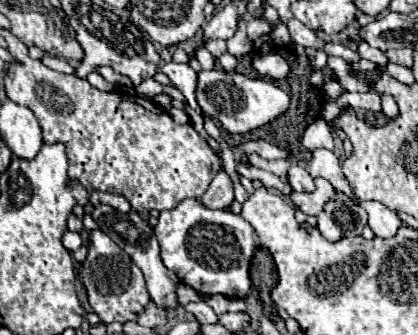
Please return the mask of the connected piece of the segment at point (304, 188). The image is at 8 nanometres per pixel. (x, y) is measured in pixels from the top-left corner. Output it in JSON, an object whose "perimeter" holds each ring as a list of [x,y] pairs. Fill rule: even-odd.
{"perimeter":[[[294,164],[288,170],[288,182],[290,182],[292,190],[296,190],[296,192],[312,192],[314,190],[312,176],[300,164]]]}

